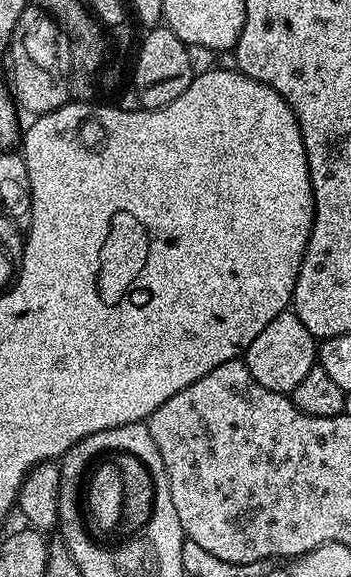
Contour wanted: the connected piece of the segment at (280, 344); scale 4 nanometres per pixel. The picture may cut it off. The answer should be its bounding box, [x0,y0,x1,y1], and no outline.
[245,309,317,395]

